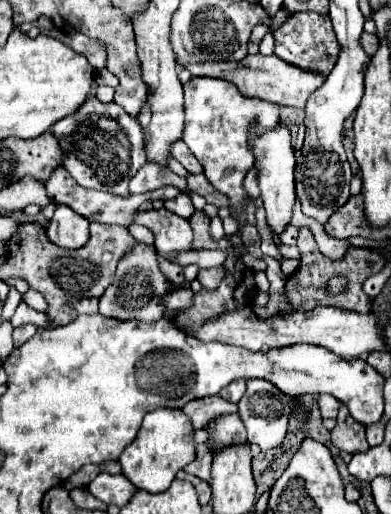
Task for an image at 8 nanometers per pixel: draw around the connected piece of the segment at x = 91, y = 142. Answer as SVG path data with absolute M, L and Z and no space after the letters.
M88 98L74 116L66 116L66 120L58 120L52 128L54 134L58 134L58 140L64 150L64 168L70 172L70 176L84 188L94 188L94 190L104 190L104 192L114 192L118 196L128 196L128 182L130 178L146 164L146 152L142 148L142 130L138 128L138 120L126 114L118 104L104 104L96 98Z

